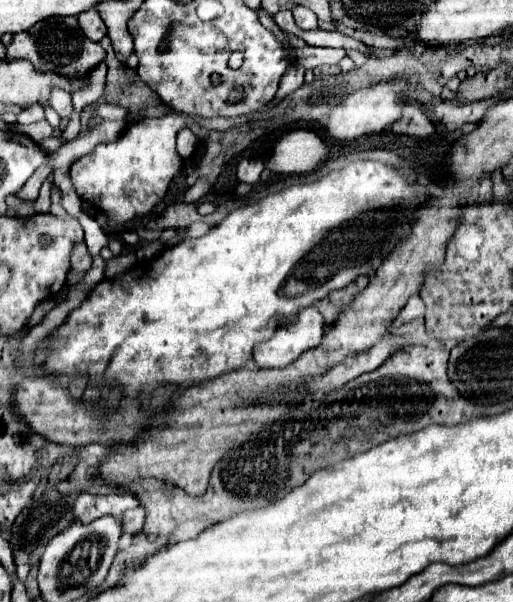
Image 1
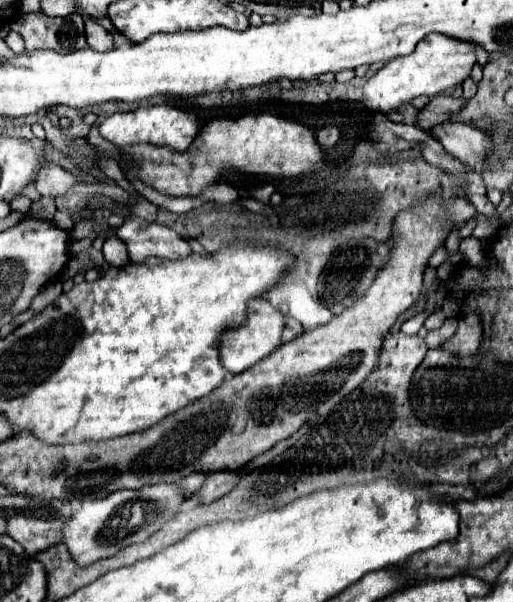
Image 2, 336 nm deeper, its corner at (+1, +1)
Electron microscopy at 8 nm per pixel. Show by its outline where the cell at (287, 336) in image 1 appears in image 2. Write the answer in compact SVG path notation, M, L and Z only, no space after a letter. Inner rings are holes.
M263 297L253 299L247 305L247 323L241 323L239 327L227 327L227 333L221 335L219 355L221 355L223 367L229 373L243 373L245 369L253 367L255 363L265 359L269 353L273 353L275 347L279 347L283 329L285 329L285 315L279 309L271 307L267 299Z

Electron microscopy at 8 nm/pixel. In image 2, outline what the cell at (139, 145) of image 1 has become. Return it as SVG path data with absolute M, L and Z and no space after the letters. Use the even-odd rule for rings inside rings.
M149 105L149 107L137 107L133 111L117 111L109 115L101 125L99 125L101 135L111 141L117 149L127 151L135 143L153 143L153 145L167 145L175 151L185 151L197 131L199 131L199 119L195 113L189 113L177 105Z

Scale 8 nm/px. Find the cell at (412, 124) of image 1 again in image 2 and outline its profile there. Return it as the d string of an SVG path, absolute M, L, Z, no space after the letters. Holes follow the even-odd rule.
M465 123L437 125L431 135L445 147L447 153L451 153L469 167L475 167L493 153L493 143L485 135L485 131L473 129Z

